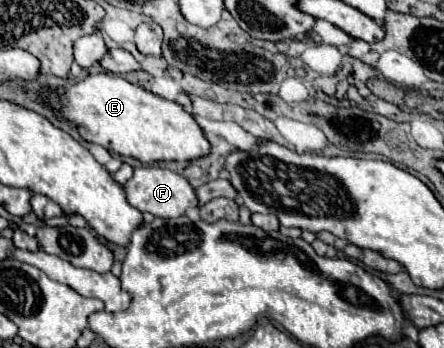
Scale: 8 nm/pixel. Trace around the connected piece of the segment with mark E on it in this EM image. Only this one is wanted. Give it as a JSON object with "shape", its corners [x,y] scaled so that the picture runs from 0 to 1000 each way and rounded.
{"shape":[[[200,213],[146,259],[142,282],[97,276],[97,293],[133,310],[178,368],[178,385],[241,431],[309,454],[322,471],[363,460],[444,460],[475,443],[475,414],[439,333],[408,299],[372,287],[264,213]]]}

